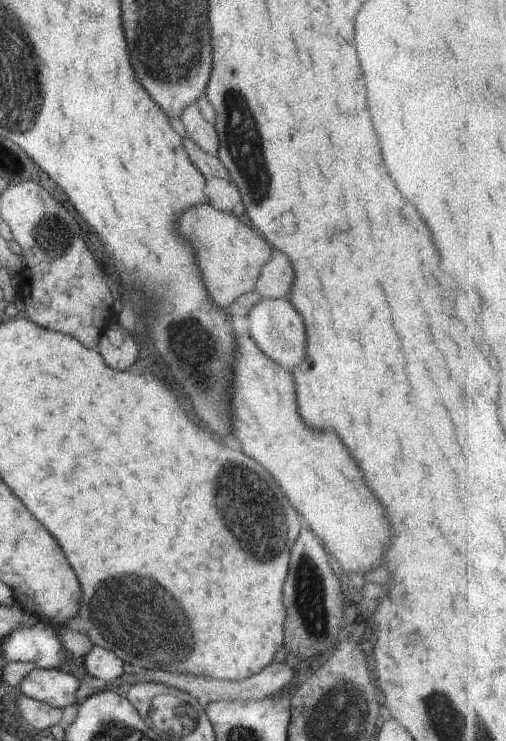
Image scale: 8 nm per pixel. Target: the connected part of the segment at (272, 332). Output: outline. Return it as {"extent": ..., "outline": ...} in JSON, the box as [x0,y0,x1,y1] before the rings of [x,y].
{"extent":[247,299,306,370],"outline":[[[262,299],[250,308],[247,314],[250,325],[250,337],[256,346],[282,368],[290,370],[298,366],[306,357],[306,330],[302,326],[302,316],[288,300]]]}

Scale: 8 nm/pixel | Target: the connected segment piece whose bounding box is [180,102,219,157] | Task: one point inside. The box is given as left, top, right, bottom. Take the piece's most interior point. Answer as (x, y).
(201, 132)

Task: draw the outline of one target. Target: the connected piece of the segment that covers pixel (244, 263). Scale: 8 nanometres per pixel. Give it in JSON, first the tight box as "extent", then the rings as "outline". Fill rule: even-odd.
{"extent":[178,204,272,308],"outline":[[[208,204],[194,206],[180,216],[178,230],[194,246],[198,274],[204,278],[206,290],[216,306],[228,308],[239,296],[254,291],[258,274],[270,260],[272,250],[243,218],[216,210]]]}

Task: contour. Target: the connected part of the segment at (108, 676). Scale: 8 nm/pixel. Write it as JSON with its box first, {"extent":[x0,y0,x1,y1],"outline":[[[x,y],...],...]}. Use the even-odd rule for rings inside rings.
{"extent":[83,647,122,682],"outline":[[[92,647],[83,657],[86,672],[94,678],[102,679],[104,682],[114,682],[122,677],[122,660],[110,650],[102,647]]]}

